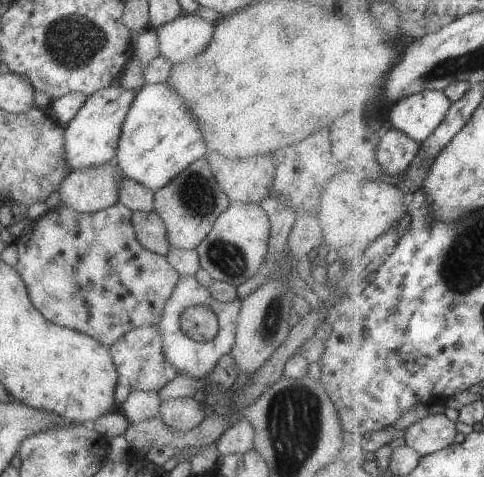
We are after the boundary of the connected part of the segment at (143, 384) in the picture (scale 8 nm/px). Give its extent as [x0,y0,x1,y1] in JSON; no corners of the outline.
[108,326,177,392]

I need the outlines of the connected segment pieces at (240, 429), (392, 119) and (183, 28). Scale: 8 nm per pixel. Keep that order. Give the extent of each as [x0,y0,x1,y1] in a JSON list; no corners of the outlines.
[[215,418,253,455],[383,90,453,143],[155,12,214,66]]

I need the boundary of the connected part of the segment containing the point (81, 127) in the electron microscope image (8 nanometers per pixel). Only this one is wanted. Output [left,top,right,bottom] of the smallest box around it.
[63,84,135,171]

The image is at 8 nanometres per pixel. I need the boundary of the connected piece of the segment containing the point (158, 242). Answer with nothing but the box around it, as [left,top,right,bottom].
[130,211,170,257]

